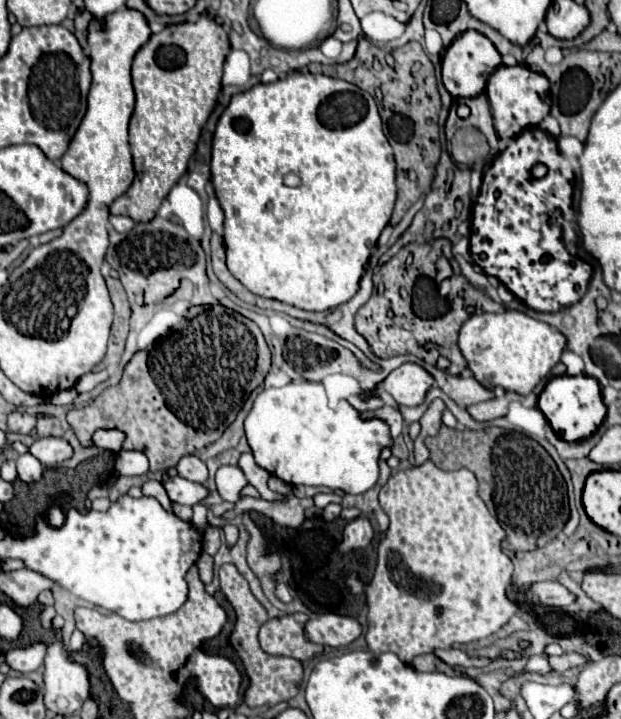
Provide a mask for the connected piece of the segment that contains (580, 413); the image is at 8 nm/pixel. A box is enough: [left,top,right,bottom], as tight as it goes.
[523,374,605,442]

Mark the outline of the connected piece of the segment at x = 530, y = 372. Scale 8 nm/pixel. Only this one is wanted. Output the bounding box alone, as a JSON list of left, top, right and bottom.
[459,310,567,396]

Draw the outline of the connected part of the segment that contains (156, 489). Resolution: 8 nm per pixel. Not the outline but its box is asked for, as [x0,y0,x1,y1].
[141,480,171,512]

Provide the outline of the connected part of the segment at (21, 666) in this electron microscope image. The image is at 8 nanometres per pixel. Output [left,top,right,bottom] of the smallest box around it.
[5,644,47,672]

